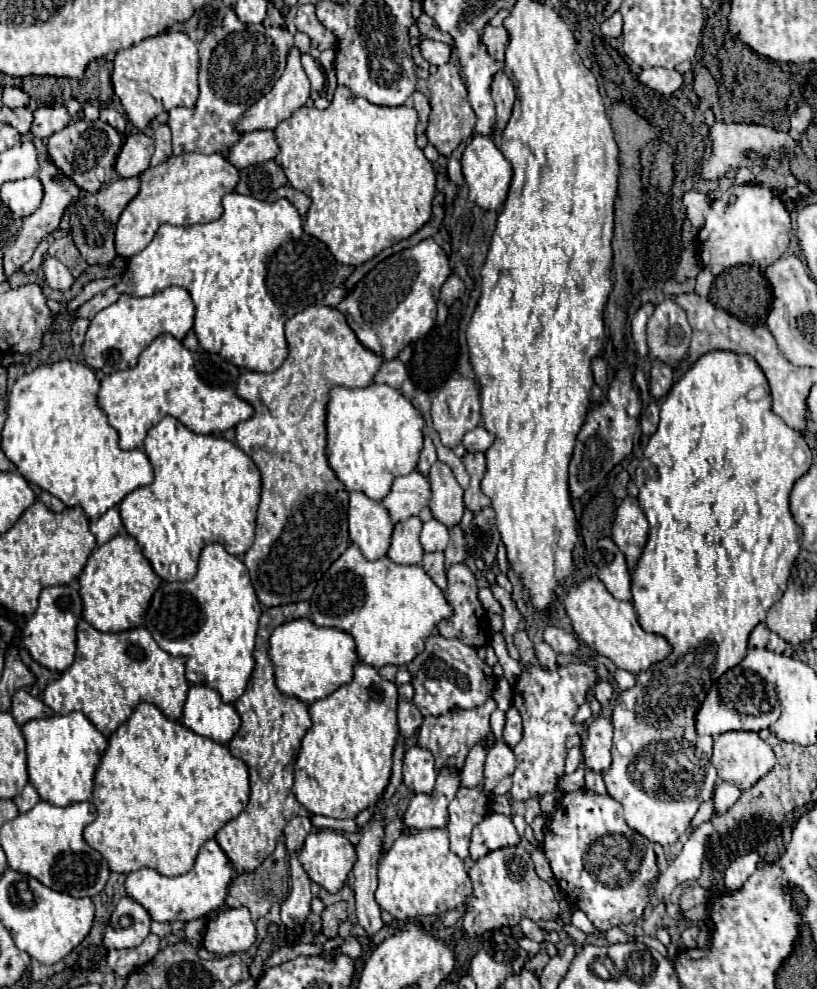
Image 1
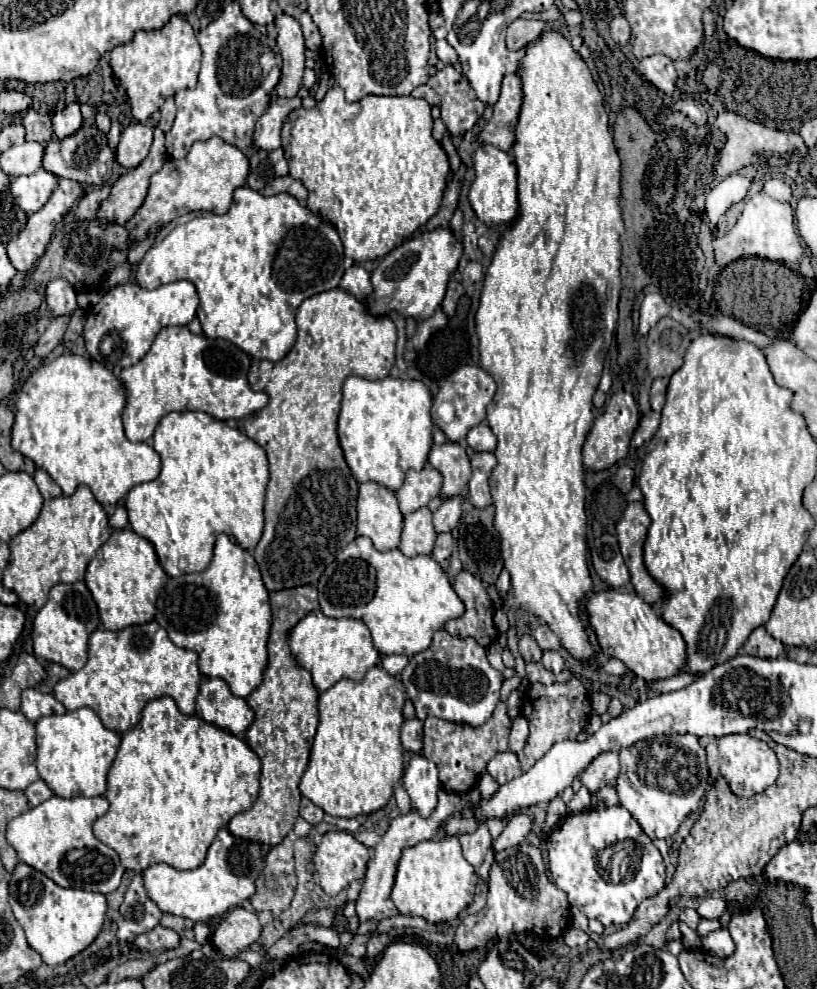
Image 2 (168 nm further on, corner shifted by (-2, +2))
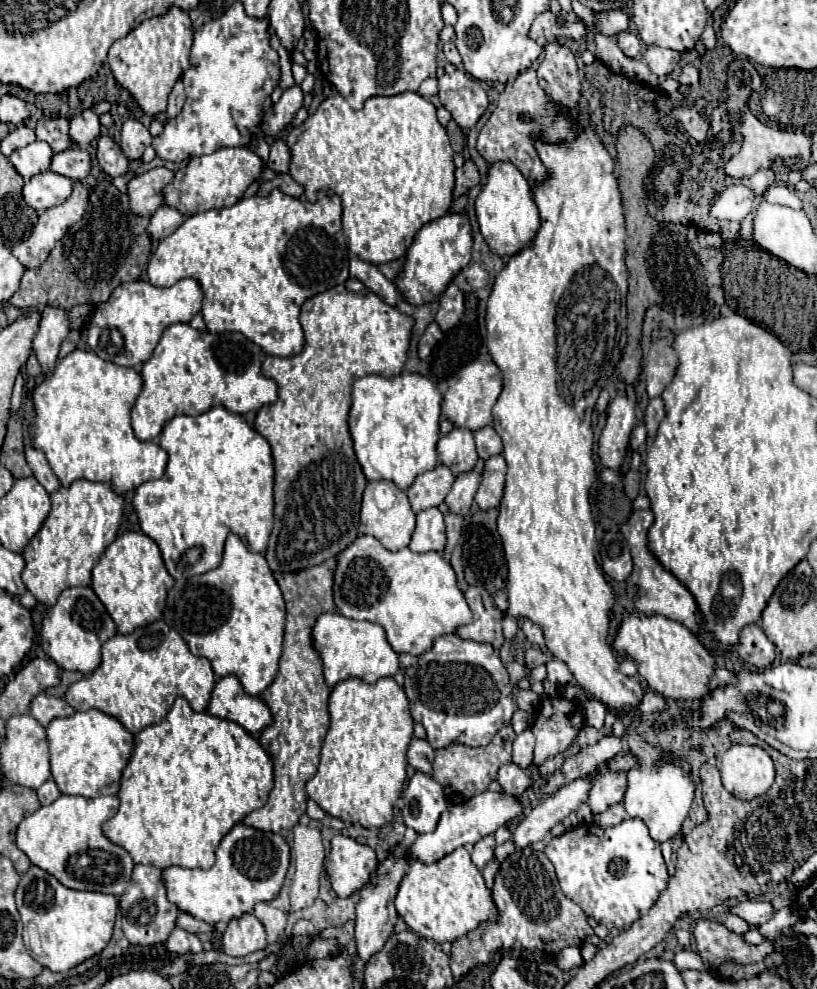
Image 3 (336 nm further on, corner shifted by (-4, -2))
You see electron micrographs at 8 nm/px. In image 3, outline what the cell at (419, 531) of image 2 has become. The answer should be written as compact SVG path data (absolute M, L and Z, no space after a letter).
M429 508L417 514L417 526L411 536L409 550L413 552L443 552L445 548L445 522L437 508Z

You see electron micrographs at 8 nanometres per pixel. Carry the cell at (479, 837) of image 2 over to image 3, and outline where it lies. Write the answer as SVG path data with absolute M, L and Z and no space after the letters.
M479 840L475 846L473 846L473 852L471 852L471 860L473 864L483 870L483 866L493 858L493 850L495 850L495 840Z

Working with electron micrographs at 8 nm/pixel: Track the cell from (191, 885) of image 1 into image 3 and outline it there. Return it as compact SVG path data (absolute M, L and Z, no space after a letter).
M237 824L221 840L217 860L209 870L171 866L163 870L161 878L167 888L167 900L173 902L181 912L187 912L207 924L217 924L239 918L245 912L253 912L257 902L273 900L283 886L287 868L289 846L283 836Z

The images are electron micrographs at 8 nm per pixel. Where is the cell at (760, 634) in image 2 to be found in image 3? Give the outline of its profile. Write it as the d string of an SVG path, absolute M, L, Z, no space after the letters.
M757 624L747 626L743 630L739 644L737 644L737 652L747 664L751 664L759 670L771 666L775 660L775 654L777 654L775 646L767 640L767 636L763 634L763 630Z

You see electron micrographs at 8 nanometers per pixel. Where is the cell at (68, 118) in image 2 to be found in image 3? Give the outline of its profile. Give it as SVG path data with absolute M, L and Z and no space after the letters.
M83 110L81 116L73 118L69 124L69 138L77 146L87 146L101 134L101 124L99 116L93 110Z

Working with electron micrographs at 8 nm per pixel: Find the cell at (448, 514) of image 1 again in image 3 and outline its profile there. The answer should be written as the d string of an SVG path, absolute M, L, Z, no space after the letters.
M453 428L447 436L437 442L439 462L445 464L455 476L471 472L477 464L477 452L473 442L473 432L465 428Z

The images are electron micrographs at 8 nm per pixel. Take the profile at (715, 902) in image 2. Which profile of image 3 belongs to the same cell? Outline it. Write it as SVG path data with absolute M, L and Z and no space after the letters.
M737 902L729 908L733 914L743 918L749 924L765 924L773 916L773 906L769 902Z

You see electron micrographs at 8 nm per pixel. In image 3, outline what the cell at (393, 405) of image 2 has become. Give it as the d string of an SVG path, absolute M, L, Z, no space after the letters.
M421 374L395 378L363 376L355 380L351 394L349 432L357 462L367 480L389 480L407 490L415 476L433 470L437 464L437 440L443 396L437 386Z

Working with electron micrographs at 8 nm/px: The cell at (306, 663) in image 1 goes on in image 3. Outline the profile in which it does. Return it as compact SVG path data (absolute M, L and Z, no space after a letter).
M337 612L321 614L313 626L311 638L313 648L323 660L323 676L329 688L347 678L361 678L367 684L375 684L379 678L399 672L399 658L385 640L385 630L379 624L351 620Z

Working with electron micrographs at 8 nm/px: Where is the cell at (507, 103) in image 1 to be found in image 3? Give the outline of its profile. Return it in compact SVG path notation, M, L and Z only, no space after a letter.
M529 68L525 72L521 72L513 84L507 84L505 90L499 94L499 102L497 108L493 110L491 118L487 120L487 124L483 126L483 130L479 132L479 140L477 140L477 150L479 154L487 160L487 164L505 160L515 164L521 174L535 184L537 180L547 176L545 166L541 164L535 146L533 146L533 136L541 134L545 142L561 142L561 140L569 140L575 138L575 130L571 126L571 120L567 116L559 114L559 104L555 104L537 84L537 76L535 70Z

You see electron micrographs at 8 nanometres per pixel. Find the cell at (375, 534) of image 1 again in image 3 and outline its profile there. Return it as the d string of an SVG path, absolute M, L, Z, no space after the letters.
M387 480L367 482L367 488L363 492L359 532L377 538L387 550L401 550L401 548L409 546L413 528L415 528L415 514L409 506L407 494L403 490L399 490L393 482L387 482Z

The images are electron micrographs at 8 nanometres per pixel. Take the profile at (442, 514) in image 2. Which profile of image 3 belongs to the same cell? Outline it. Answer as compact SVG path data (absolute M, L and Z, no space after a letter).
M483 460L477 462L477 466L475 466L473 472L457 476L453 488L449 490L449 494L445 498L445 504L447 504L449 512L461 514L461 516L469 514L469 508L473 504L473 496L477 492L479 480L481 480L481 470L483 470Z

